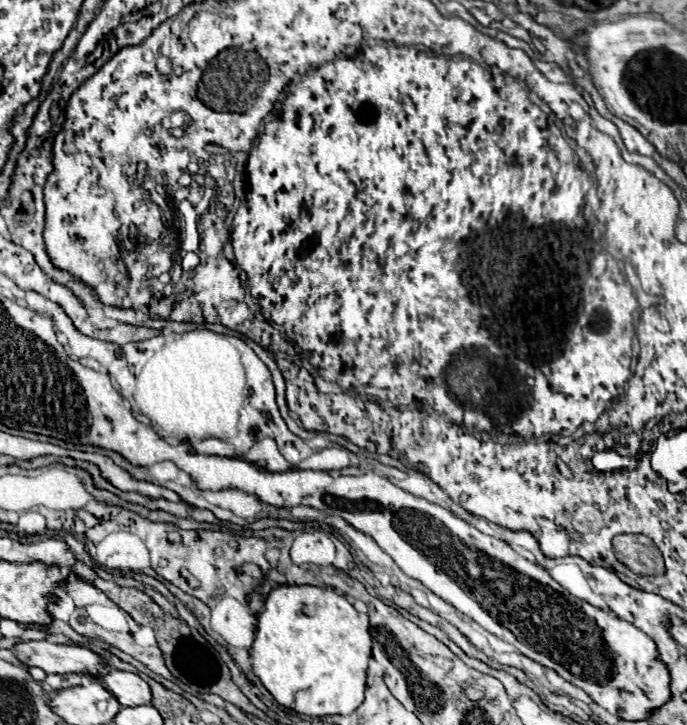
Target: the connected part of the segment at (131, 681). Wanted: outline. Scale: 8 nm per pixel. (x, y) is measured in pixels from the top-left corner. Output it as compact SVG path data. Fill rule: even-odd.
M108 669L98 683L106 683L106 687L120 699L120 705L124 707L134 707L134 705L148 705L152 701L152 691L150 685L136 673L128 671L118 671L118 669Z

